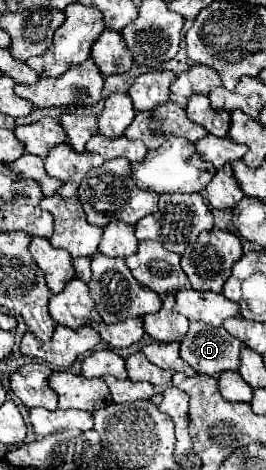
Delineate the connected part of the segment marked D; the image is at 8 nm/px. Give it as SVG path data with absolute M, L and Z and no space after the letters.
M193 321L181 339L181 359L197 373L219 377L223 371L239 369L241 341L229 335L223 327Z

